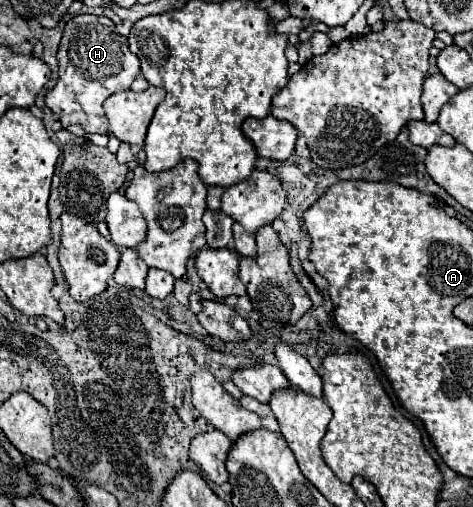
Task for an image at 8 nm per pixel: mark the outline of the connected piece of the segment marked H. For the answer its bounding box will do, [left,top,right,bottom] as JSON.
[45,16,141,134]

